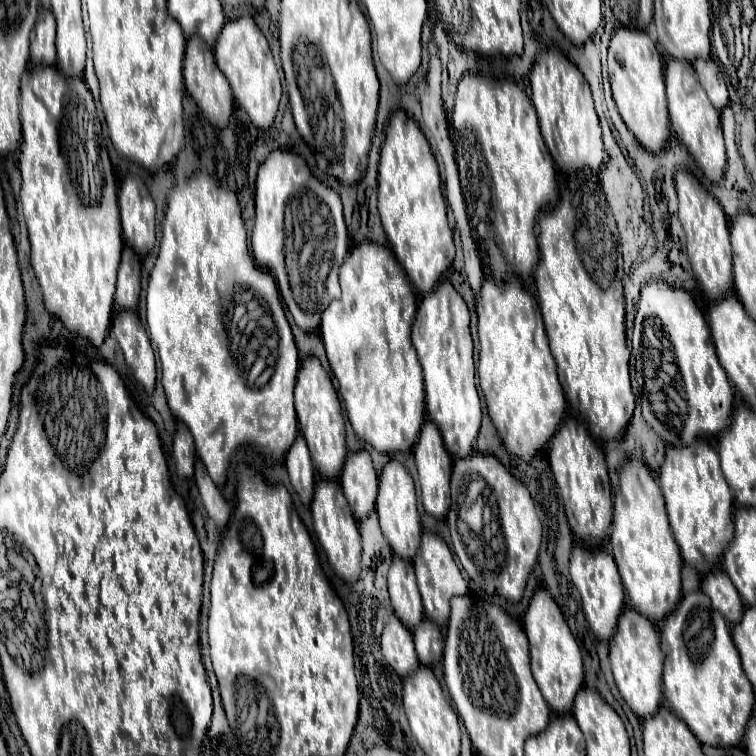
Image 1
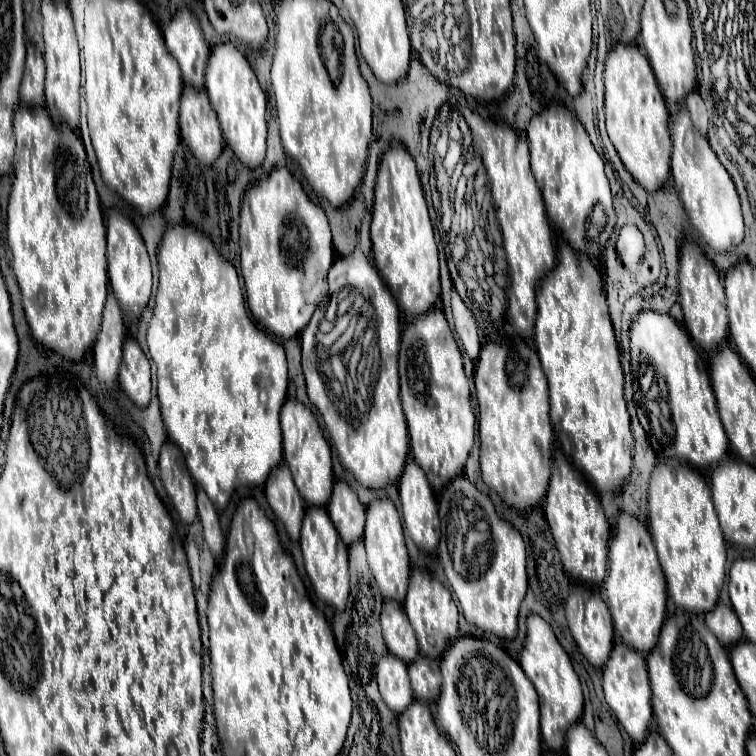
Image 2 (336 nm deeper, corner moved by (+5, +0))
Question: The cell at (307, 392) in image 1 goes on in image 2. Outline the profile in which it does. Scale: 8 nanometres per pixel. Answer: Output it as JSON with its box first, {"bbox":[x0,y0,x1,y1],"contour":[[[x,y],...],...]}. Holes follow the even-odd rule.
{"bbox":[281,398,333,506],"contour":[[[289,398],[281,408],[281,430],[283,430],[283,458],[293,472],[297,490],[311,506],[325,506],[333,490],[333,468],[331,468],[331,446],[315,418],[315,414],[299,400]]]}

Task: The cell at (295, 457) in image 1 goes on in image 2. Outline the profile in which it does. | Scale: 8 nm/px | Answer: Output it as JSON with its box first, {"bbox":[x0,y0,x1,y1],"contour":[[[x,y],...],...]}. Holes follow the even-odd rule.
{"bbox":[265,464,305,540],"contour":[[[287,464],[275,468],[271,478],[267,480],[265,494],[275,516],[285,524],[291,540],[299,540],[305,508],[303,508],[303,498],[291,478],[291,470],[287,470]]]}

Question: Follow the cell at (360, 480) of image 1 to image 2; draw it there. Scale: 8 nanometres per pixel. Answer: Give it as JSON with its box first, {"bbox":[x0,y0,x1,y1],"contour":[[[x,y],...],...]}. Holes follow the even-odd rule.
{"bbox":[327,480,365,544],"contour":[[[345,480],[335,482],[331,500],[327,504],[327,512],[335,528],[339,530],[343,542],[351,544],[363,536],[365,506],[359,502],[355,490]]]}

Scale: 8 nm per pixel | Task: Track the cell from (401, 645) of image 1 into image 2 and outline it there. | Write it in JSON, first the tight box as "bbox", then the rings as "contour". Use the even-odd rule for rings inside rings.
{"bbox":[377,654,413,714],"contour":[[[385,654],[377,664],[377,682],[379,692],[385,700],[385,704],[401,714],[411,702],[413,702],[413,690],[409,684],[407,664],[393,654]]]}

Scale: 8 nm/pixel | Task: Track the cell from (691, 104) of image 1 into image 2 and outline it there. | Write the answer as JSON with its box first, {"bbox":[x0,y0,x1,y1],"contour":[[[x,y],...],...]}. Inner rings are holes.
{"bbox":[669,106,745,252],"contour":[[[679,106],[673,112],[669,130],[671,130],[671,140],[673,140],[671,176],[675,182],[675,190],[679,192],[679,198],[691,218],[691,224],[705,238],[705,242],[717,252],[725,252],[731,246],[741,244],[745,230],[743,230],[739,194],[725,166],[719,162],[717,154],[711,150],[709,140],[699,130],[695,130],[691,116],[687,114],[683,106]]]}

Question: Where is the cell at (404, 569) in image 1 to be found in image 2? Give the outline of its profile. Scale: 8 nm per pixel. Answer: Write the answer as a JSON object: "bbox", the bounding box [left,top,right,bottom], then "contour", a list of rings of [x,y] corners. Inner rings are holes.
{"bbox":[381,600,419,662],"contour":[[[385,600],[381,612],[381,628],[387,650],[403,662],[413,662],[419,656],[419,644],[403,606],[395,600]]]}

